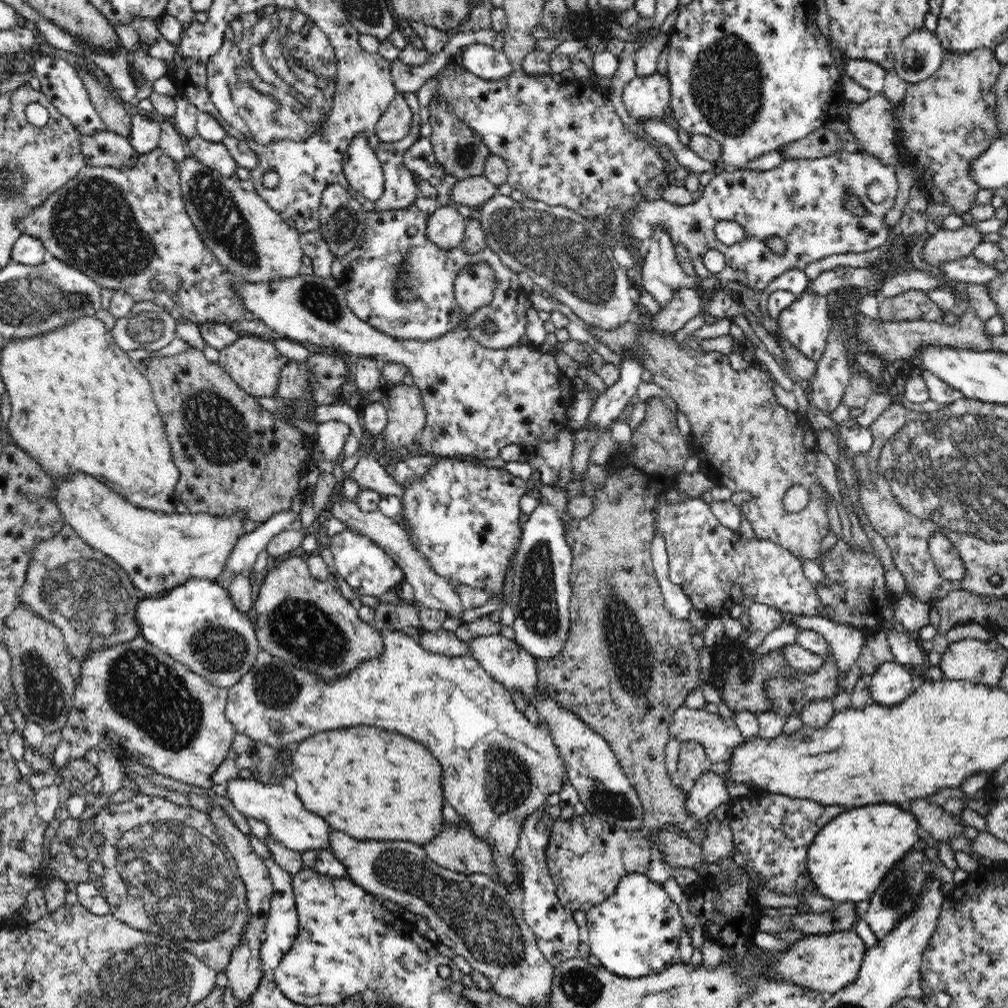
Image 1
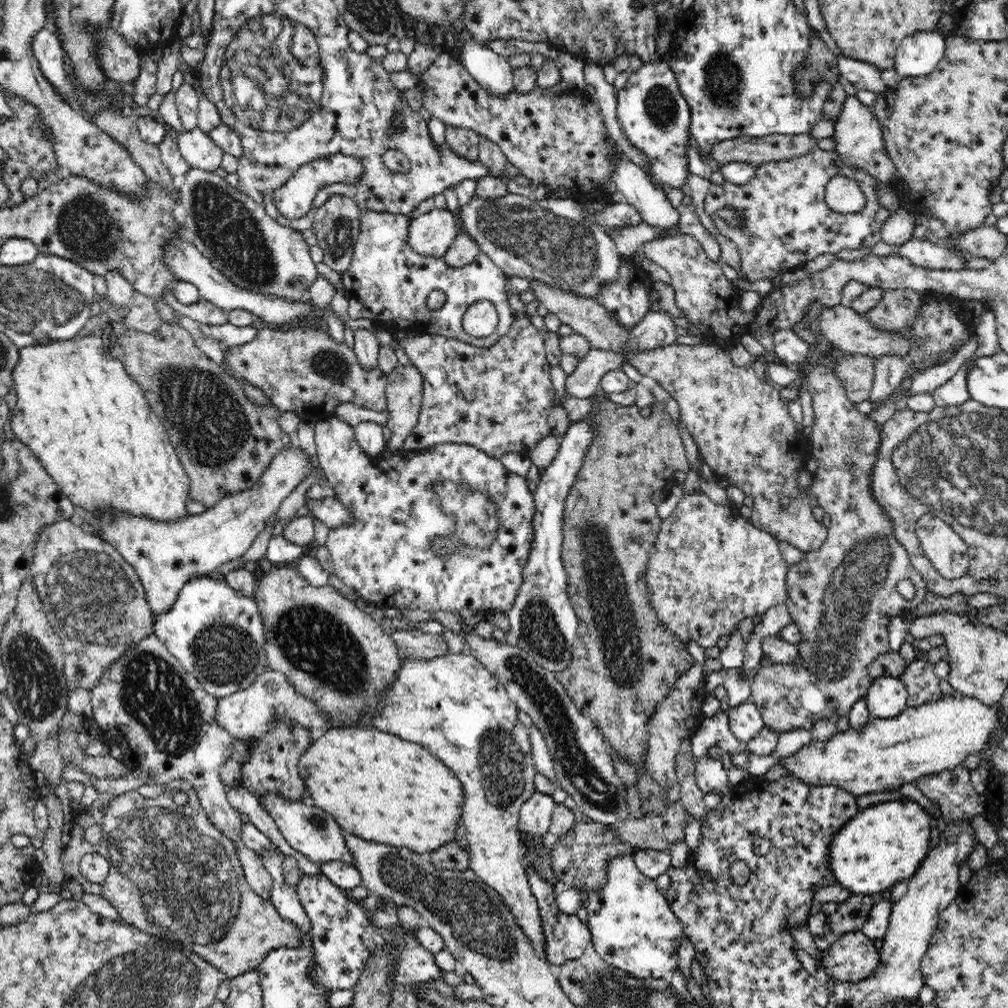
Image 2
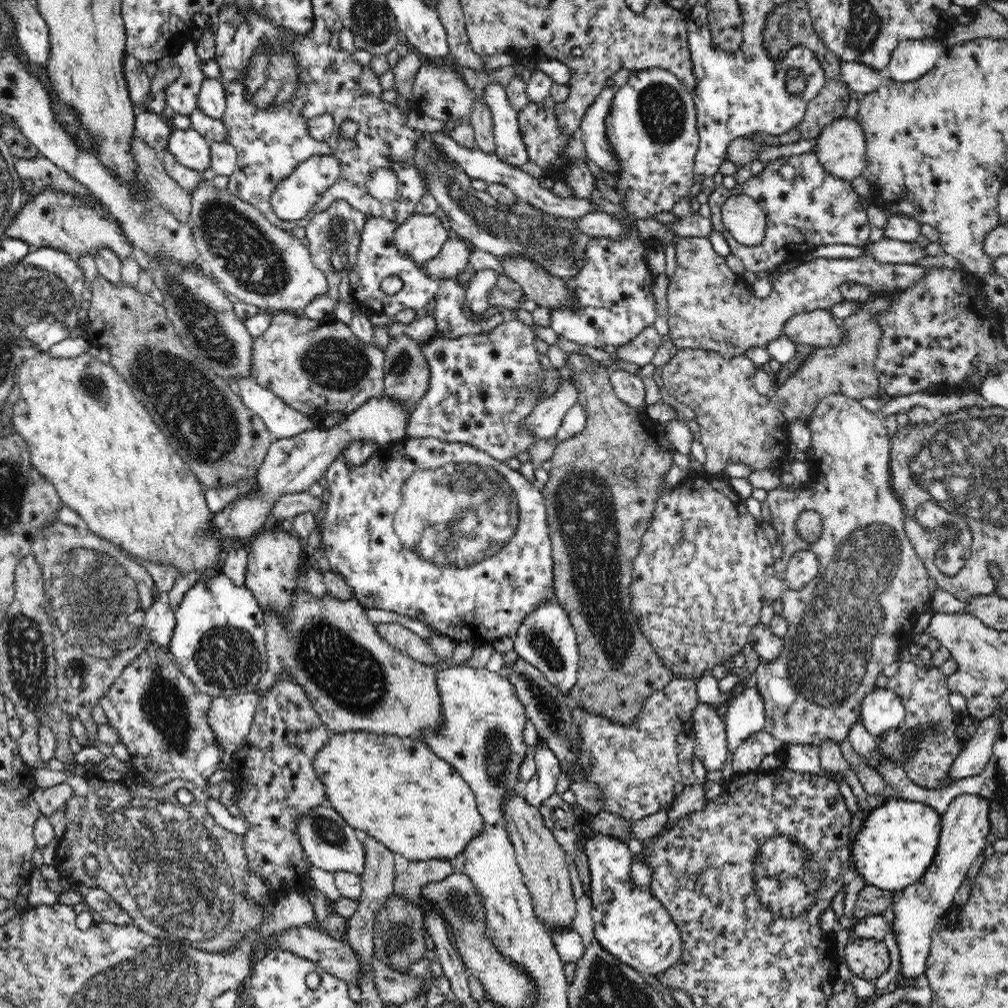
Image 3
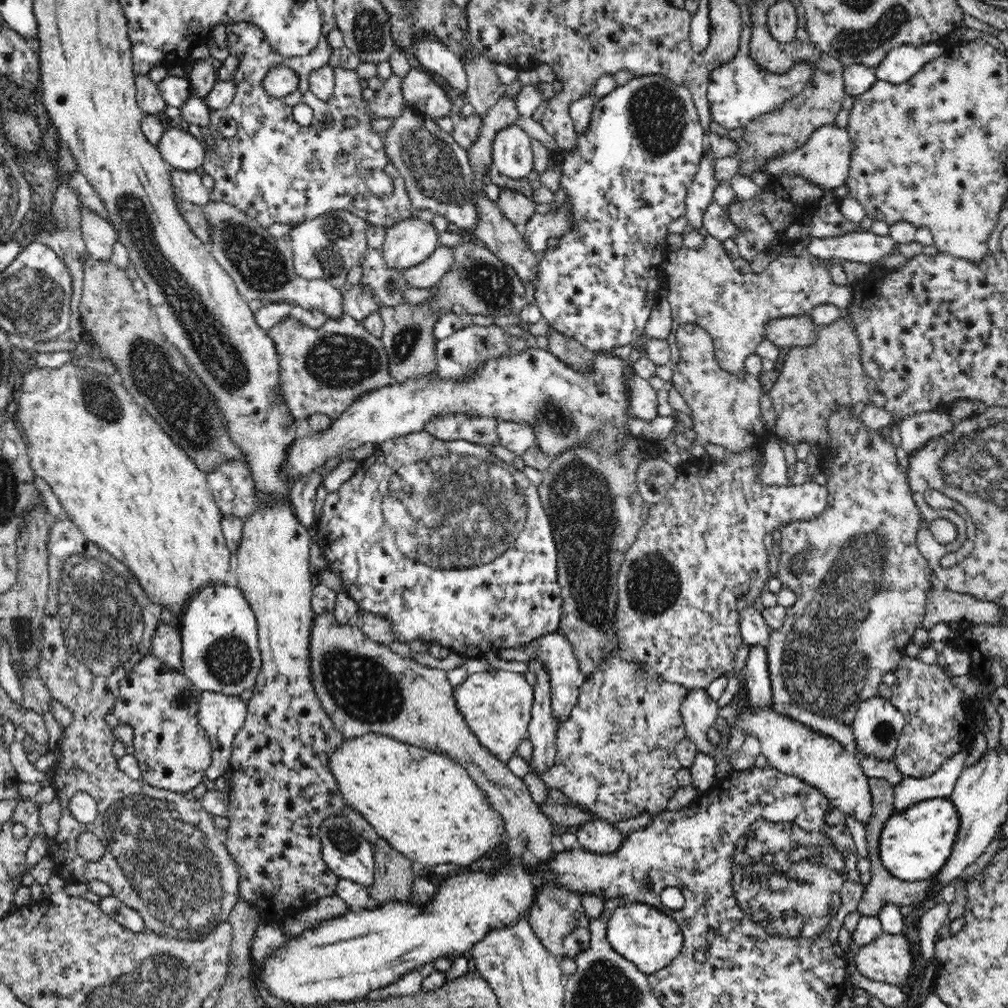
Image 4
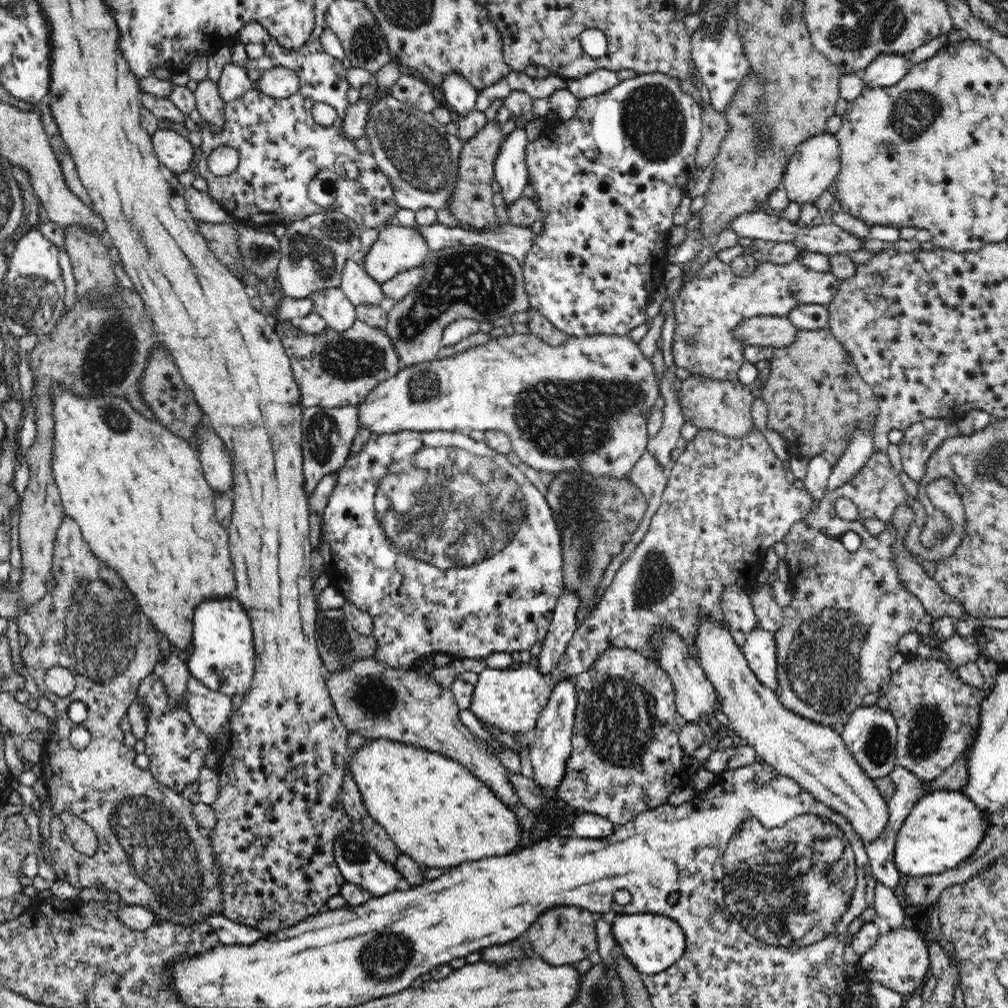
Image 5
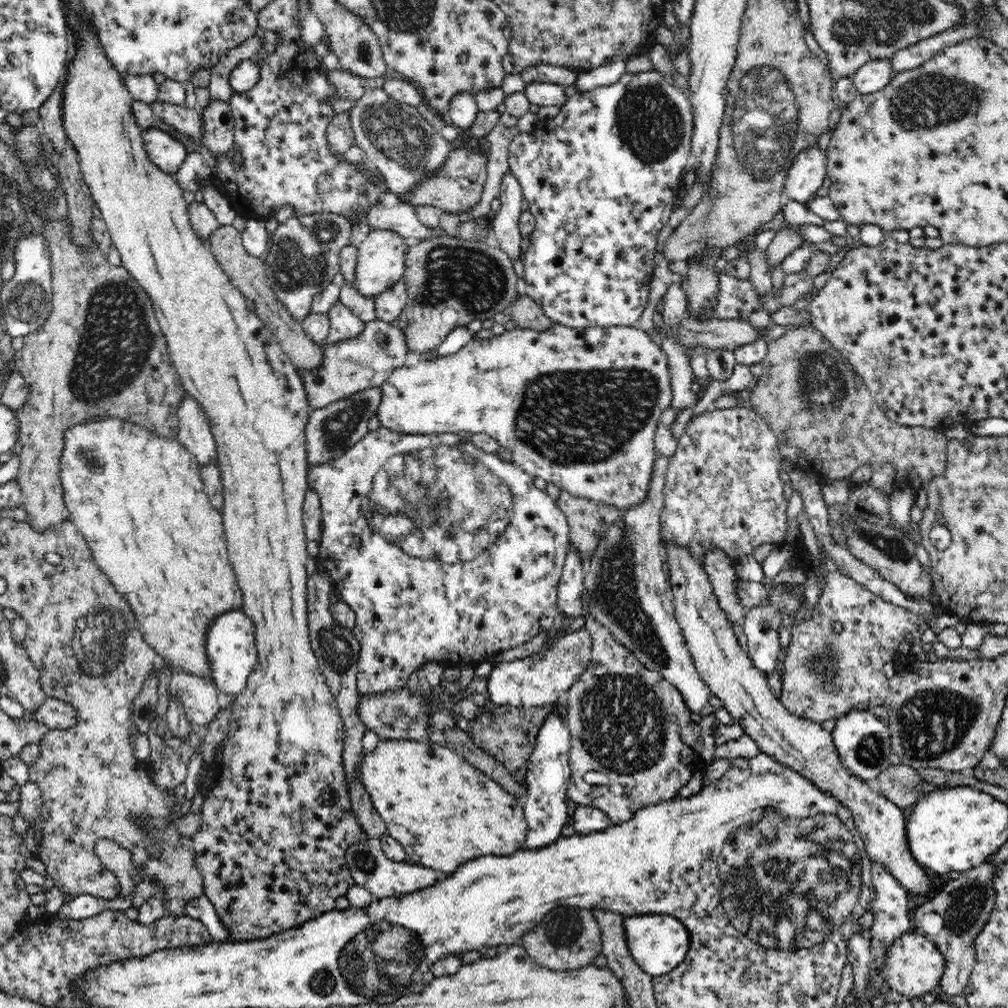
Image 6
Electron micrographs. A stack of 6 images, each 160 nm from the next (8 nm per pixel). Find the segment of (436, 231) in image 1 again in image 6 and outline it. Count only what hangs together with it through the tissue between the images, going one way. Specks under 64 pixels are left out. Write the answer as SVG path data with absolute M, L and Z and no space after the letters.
M386 229L370 230L366 239L358 248L354 282L351 286L372 298L384 292L404 276L404 264L406 264L406 254L409 248L405 239L394 231Z

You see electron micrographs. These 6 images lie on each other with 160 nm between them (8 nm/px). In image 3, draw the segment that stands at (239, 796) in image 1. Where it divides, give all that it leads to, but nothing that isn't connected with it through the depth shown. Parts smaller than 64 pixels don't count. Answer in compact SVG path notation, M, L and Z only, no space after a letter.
M328 799L304 813L295 823L295 833L312 865L329 873L344 870L361 876L366 863L363 844L356 837L356 829L331 807Z

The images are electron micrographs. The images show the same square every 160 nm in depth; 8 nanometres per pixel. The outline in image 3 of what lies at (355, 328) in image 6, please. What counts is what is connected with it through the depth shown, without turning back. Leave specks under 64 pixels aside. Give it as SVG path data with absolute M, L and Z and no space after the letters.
M202 179L200 186L191 193L191 211L188 225L193 231L193 240L200 266L217 280L218 286L230 294L235 301L254 304L260 310L271 312L300 311L314 298L326 295L326 275L312 263L308 248L290 231L278 228L266 219L264 213L252 204L236 198L228 189L218 189L210 180Z

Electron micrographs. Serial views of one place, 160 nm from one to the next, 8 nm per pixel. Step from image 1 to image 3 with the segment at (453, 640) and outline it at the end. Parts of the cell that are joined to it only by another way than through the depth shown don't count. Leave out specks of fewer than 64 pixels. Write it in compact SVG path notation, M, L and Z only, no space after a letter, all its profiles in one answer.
M374 624L378 634L393 648L409 658L428 665L437 665L442 660L431 650L428 639L421 638L398 624Z

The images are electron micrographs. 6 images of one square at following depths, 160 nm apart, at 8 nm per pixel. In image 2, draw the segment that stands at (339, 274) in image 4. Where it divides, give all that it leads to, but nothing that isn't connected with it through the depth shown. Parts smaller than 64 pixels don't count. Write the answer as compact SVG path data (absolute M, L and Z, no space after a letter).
M332 195L320 208L313 213L313 231L316 234L317 246L323 251L323 262L338 273L342 273L350 266L359 238L361 223L361 208L349 197Z

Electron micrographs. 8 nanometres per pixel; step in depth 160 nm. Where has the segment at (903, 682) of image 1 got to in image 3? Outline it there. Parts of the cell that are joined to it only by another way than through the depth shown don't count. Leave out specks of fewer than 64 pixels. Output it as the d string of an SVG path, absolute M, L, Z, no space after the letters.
M876 687L860 706L860 720L872 736L880 738L886 731L898 730L905 720L904 703L888 687Z

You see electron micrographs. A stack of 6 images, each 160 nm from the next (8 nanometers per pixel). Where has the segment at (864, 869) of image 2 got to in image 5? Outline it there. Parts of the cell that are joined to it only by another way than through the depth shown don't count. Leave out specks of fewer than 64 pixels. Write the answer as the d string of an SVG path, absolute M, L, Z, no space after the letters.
M940 789L928 792L916 800L898 831L894 847L894 865L904 879L940 874L956 868L972 856L989 828L989 818L960 790Z

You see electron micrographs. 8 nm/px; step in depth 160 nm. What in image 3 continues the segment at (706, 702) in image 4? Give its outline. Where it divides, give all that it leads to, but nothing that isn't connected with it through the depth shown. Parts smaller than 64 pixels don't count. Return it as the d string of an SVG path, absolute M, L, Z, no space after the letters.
M700 702L694 711L689 729L694 733L695 756L702 761L707 772L720 770L726 760L726 724L710 705Z

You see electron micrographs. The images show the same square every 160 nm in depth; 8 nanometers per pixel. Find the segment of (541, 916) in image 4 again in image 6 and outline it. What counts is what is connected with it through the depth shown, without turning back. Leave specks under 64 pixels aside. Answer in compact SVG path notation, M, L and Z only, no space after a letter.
M561 905L556 907L544 916L544 920L538 923L531 931L524 936L522 946L525 951L538 963L538 965L552 969L553 971L569 971L577 968L584 968L593 964L595 958L602 953L601 930L598 921L595 919L592 910L578 908L576 906Z

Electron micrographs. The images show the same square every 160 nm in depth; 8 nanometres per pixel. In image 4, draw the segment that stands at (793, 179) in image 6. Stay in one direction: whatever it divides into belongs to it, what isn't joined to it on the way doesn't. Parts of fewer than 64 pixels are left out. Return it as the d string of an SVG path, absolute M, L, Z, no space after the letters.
M826 125L817 129L807 144L801 148L788 152L776 160L770 160L764 164L764 173L772 176L802 176L809 182L824 189L834 189L842 186L849 178L851 154L853 150L852 138L845 128L837 125Z

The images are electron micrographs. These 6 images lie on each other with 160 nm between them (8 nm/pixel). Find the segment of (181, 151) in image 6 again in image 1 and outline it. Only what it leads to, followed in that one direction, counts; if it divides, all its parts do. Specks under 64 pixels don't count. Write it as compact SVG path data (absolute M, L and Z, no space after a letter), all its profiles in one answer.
M196 136L192 141L186 141L186 147L188 154L211 170L226 177L237 174L239 166L223 143L208 142L204 138Z

